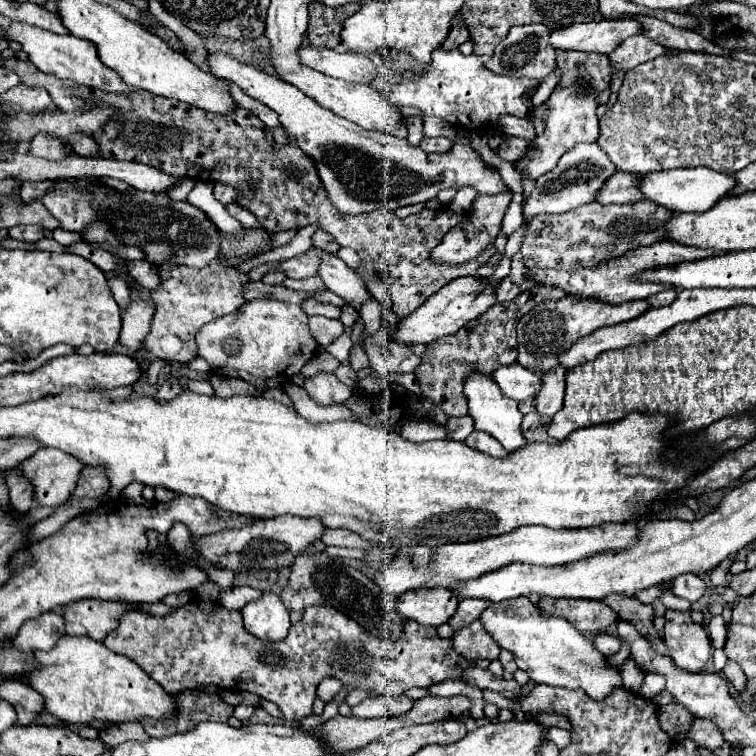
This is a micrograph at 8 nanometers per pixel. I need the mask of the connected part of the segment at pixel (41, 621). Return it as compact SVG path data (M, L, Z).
M47 611L43 615L39 615L37 619L29 619L27 623L23 623L23 627L19 629L13 645L19 651L49 651L59 637L65 633L65 619L61 611Z

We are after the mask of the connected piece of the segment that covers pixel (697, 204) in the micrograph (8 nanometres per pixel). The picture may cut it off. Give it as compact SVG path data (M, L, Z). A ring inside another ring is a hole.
M693 167L693 169L675 169L675 171L651 171L647 175L639 175L637 187L645 199L669 207L671 211L701 213L711 209L719 199L723 199L727 191L735 187L735 179L707 167Z

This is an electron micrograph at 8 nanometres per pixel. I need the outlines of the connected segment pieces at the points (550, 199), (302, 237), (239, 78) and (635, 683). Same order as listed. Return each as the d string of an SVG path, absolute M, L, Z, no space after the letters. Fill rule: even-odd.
M579 143L559 159L553 171L537 179L535 189L523 201L523 217L531 219L539 213L565 213L579 205L591 203L603 181L609 179L613 173L615 173L615 165L609 161L607 155L603 155L597 143Z
M319 223L307 225L307 227L299 229L297 235L295 235L287 245L277 247L277 249L273 249L273 251L267 251L267 253L263 253L263 255L257 255L254 259L246 260L242 262L238 268L242 272L248 273L255 266L265 265L265 263L269 263L269 261L285 261L285 259L291 259L291 257L295 257L295 255L301 255L301 253L305 253L305 251L311 249L311 235L313 235L317 229L319 229Z
M213 53L207 57L207 61L215 77L233 81L249 97L279 113L287 137L295 141L297 147L307 153L307 157L313 159L327 197L341 215L371 213L377 209L377 205L395 211L397 207L425 203L447 187L459 189L463 185L471 185L481 195L496 195L506 191L499 173L487 169L481 157L471 149L469 139L455 143L449 153L427 155L419 147L411 147L407 139L395 137L391 133L363 129L357 123L327 111L315 103L315 99L303 95L303 91L299 91L295 85L271 77L251 65L243 65L231 55Z
M631 657L621 665L619 673L623 675L623 687L625 687L625 689L629 689L629 691L639 691L645 673L643 673L643 669L641 669Z

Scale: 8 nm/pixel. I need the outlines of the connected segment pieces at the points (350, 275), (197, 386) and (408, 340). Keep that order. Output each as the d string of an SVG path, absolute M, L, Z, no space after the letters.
M321 255L317 275L323 279L327 289L337 293L341 299L345 299L345 303L353 305L355 309L359 309L361 303L365 303L371 297L365 285L361 283L359 275L351 267L347 267L345 261L341 261L337 255Z
M189 380L186 386L190 391L195 391L199 394L213 395L214 390L212 386L204 380Z
M479 275L457 277L451 283L447 283L445 287L441 287L435 295L431 295L419 309L415 309L407 317L403 317L397 325L393 339L407 347L413 347L415 343L423 343L423 345L433 343L445 335L455 335L455 331L459 331L465 323L469 323L477 315L483 315L493 303L495 303L493 287L483 285Z

